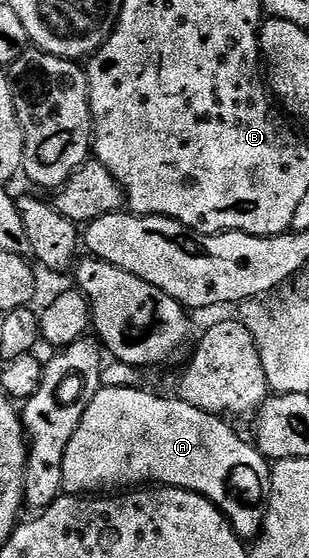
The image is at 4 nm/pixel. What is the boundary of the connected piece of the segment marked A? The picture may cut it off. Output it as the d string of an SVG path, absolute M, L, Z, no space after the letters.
M101 387L86 414L82 414L82 422L78 430L74 430L70 446L66 446L66 458L62 458L63 491L70 496L88 496L128 490L133 486L185 488L215 504L241 540L255 541L264 526L264 515L268 513L272 464L251 439L243 440L227 422L219 415L204 412L177 398L167 400L164 396L155 396L152 390Z

